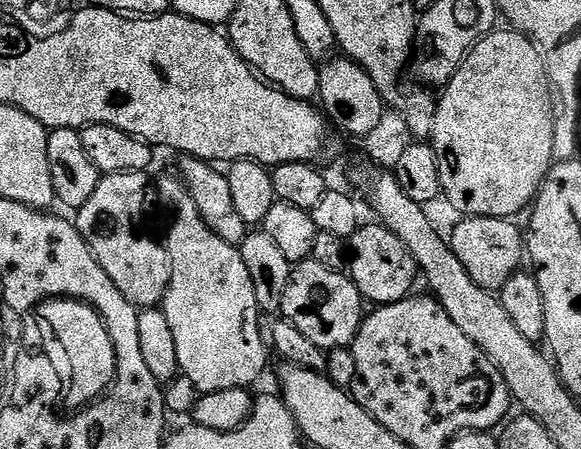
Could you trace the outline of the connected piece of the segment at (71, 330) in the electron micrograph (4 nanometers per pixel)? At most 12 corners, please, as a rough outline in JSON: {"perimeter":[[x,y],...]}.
{"perimeter":[[81,301],[36,306],[69,404],[116,379],[110,331]]}

